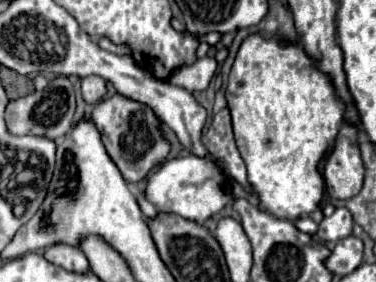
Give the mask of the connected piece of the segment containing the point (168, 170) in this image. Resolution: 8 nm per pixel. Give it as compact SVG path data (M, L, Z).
M189 154L189 156L167 160L161 168L151 172L147 178L145 194L159 212L173 212L187 220L195 220L203 224L213 214L221 212L227 202L233 200L233 194L227 188L227 182L229 182L227 170L217 158L213 158L211 154L203 158Z

